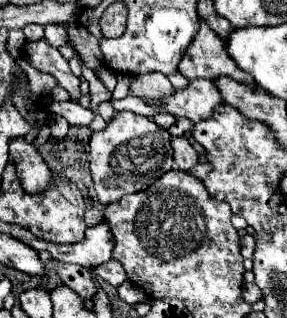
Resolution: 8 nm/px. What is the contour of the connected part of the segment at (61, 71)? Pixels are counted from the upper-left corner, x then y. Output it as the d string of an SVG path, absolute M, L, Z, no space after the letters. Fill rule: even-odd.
M40 39L36 43L26 43L24 55L28 57L28 61L36 69L54 75L58 85L64 87L70 93L70 101L74 101L74 103L80 101L80 97L82 97L82 93L80 93L80 79L70 71L68 61L58 53L58 49L50 47L44 39Z

